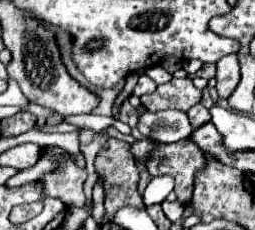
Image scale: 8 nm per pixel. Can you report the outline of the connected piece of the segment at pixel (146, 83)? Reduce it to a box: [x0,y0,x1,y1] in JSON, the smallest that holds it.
[134,75,156,97]

